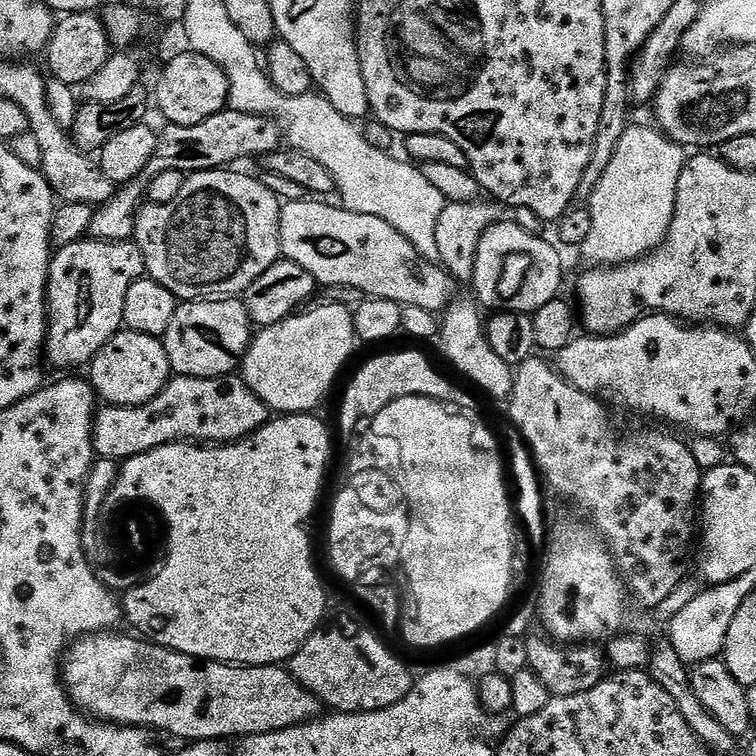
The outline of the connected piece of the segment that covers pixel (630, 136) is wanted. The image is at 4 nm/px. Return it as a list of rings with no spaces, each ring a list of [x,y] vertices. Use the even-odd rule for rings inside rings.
[[[630,126],[626,130],[626,134],[622,134],[622,142],[618,142],[618,150],[614,150],[614,158],[610,158],[610,166],[606,166],[606,174],[602,174],[602,178],[598,178],[598,186],[594,190],[594,194],[586,201],[586,207],[590,214],[590,234],[586,234],[583,244],[579,245],[578,252],[581,252],[592,266],[611,266],[614,264],[625,264],[631,260],[642,258],[648,252],[652,252],[666,238],[666,234],[670,230],[670,222],[674,218],[674,206],[676,205],[676,195],[678,194],[678,178],[682,178],[682,170],[684,169],[684,161],[686,159],[686,150],[681,144],[675,144],[673,140],[669,140],[663,132],[655,127],[636,128]]]

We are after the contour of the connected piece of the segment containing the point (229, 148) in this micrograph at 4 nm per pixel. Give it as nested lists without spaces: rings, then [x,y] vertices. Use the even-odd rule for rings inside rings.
[[[225,110],[198,122],[198,126],[178,126],[165,123],[159,129],[156,138],[154,158],[150,158],[147,175],[149,177],[164,174],[166,170],[178,170],[185,174],[194,172],[212,172],[216,168],[227,169],[235,160],[244,160],[247,156],[267,158],[282,144],[282,128],[277,121],[266,116],[242,114]]]

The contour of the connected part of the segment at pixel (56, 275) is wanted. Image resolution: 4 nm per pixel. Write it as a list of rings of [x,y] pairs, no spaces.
[[[85,238],[59,249],[52,257],[48,275],[48,338],[44,341],[46,360],[56,368],[76,368],[79,364],[91,365],[92,359],[124,328],[126,290],[145,275],[144,259],[135,243],[102,242]]]

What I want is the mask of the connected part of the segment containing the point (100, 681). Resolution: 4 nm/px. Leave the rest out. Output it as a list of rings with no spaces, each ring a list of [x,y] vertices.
[[[109,630],[81,636],[62,657],[62,679],[68,697],[91,719],[135,728],[151,728],[160,734],[169,732],[170,735],[177,736],[180,742],[228,742],[231,741],[231,736],[243,738],[270,734],[274,730],[306,724],[321,715],[320,699],[303,688],[287,667],[267,664],[246,668],[234,664],[213,664],[163,648],[151,640],[137,638],[135,635],[119,636],[118,633],[119,631]]]

